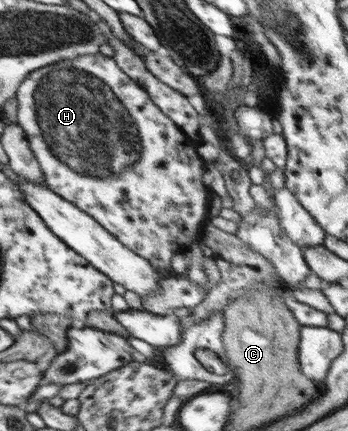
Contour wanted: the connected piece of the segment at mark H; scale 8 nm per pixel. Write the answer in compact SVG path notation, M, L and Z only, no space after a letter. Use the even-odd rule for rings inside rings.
M101 52L95 55L82 55L75 59L59 60L51 65L32 71L19 84L16 91L18 112L17 124L21 126L28 135L31 151L39 162L46 187L57 193L61 198L73 203L78 209L85 211L96 223L101 224L113 237L123 243L135 255L147 259L149 263L164 276L170 269L171 259L177 253L185 253L191 243L200 243L203 235L203 226L210 220L209 199L210 189L203 184L203 173L205 173L204 161L196 152L198 141L188 136L178 125L175 125L165 115L149 94L134 79L131 79L117 64L114 58L107 57Z

